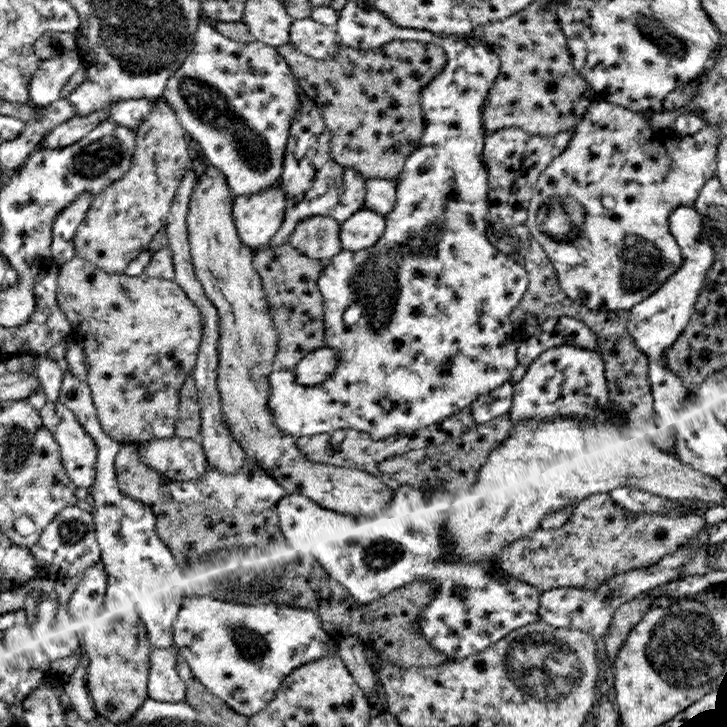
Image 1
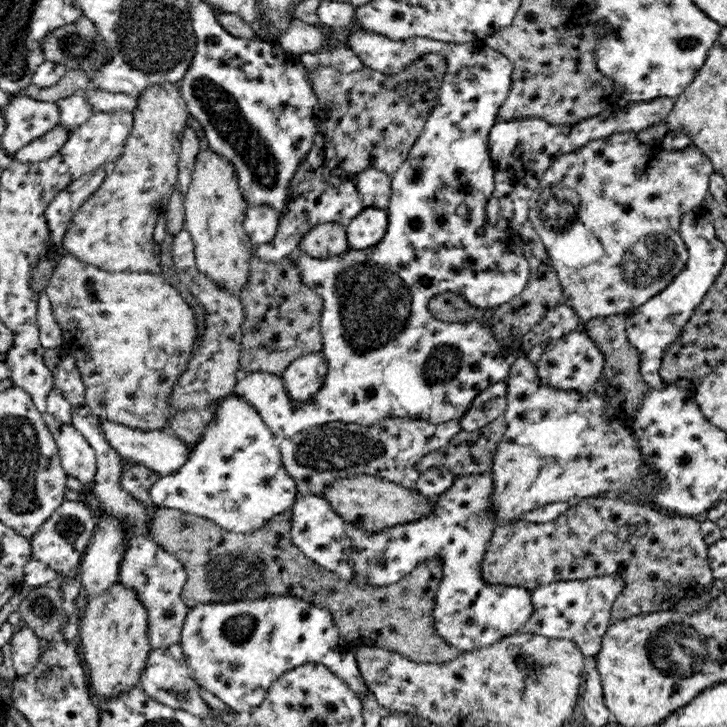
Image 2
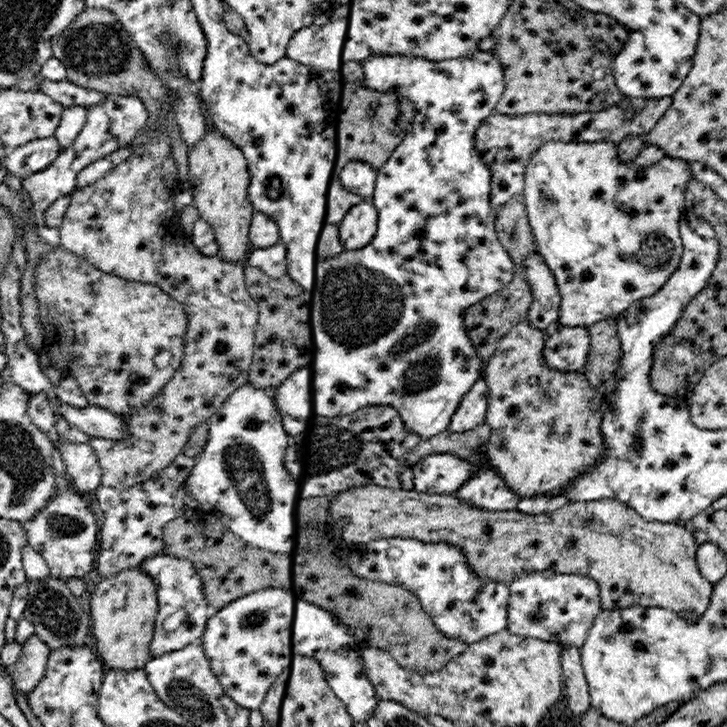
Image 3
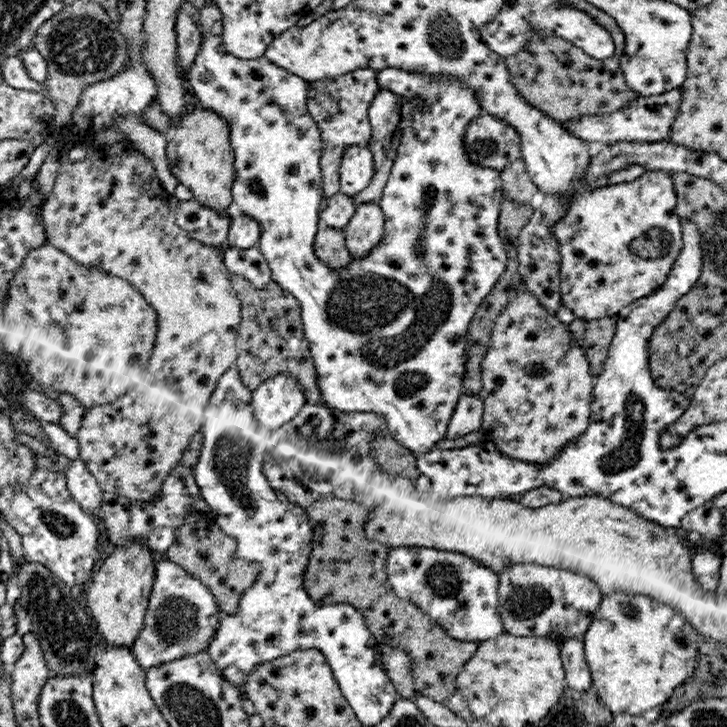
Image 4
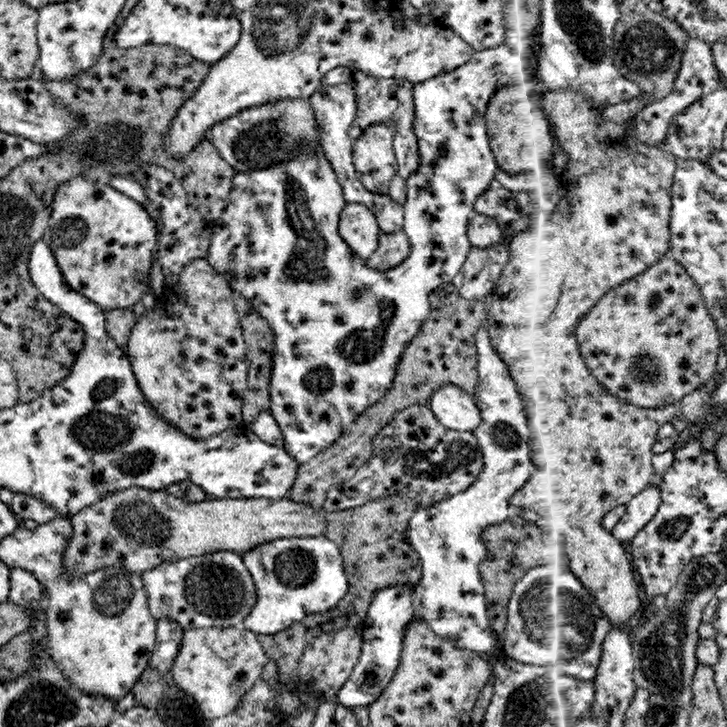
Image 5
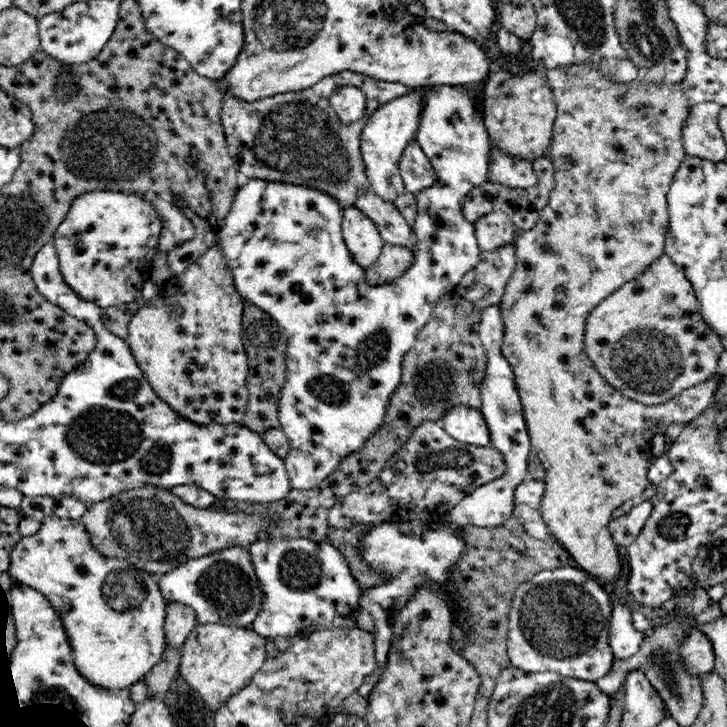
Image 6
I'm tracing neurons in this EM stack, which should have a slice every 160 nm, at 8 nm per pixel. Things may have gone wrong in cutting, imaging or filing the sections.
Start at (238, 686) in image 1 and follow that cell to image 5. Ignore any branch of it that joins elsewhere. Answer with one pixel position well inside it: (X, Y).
(447, 536)

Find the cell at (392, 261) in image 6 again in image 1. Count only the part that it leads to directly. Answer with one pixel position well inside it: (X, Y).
(318, 238)

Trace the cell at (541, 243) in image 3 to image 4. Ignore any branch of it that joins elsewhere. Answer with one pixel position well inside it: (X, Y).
(618, 243)

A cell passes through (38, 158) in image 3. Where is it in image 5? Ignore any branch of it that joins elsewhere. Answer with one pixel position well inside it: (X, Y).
(720, 163)

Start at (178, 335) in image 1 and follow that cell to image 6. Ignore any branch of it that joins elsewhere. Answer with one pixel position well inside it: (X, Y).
(647, 339)

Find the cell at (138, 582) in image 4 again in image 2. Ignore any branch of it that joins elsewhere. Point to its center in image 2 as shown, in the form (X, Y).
(114, 631)

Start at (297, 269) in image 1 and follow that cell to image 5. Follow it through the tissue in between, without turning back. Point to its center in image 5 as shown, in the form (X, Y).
(444, 351)

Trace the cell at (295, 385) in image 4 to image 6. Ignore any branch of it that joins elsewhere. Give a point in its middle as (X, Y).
(465, 424)

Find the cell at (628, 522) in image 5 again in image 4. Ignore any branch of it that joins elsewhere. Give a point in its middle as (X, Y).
(84, 490)

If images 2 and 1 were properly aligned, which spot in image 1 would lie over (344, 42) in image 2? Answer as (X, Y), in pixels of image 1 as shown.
(340, 44)

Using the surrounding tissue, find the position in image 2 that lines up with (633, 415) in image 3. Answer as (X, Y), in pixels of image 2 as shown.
(636, 415)

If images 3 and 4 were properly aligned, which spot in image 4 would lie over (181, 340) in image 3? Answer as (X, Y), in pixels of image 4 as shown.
(168, 337)

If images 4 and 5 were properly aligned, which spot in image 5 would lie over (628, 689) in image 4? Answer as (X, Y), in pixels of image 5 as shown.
(102, 682)

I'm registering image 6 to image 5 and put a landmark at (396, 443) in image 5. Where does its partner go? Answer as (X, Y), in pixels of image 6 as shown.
(396, 448)

